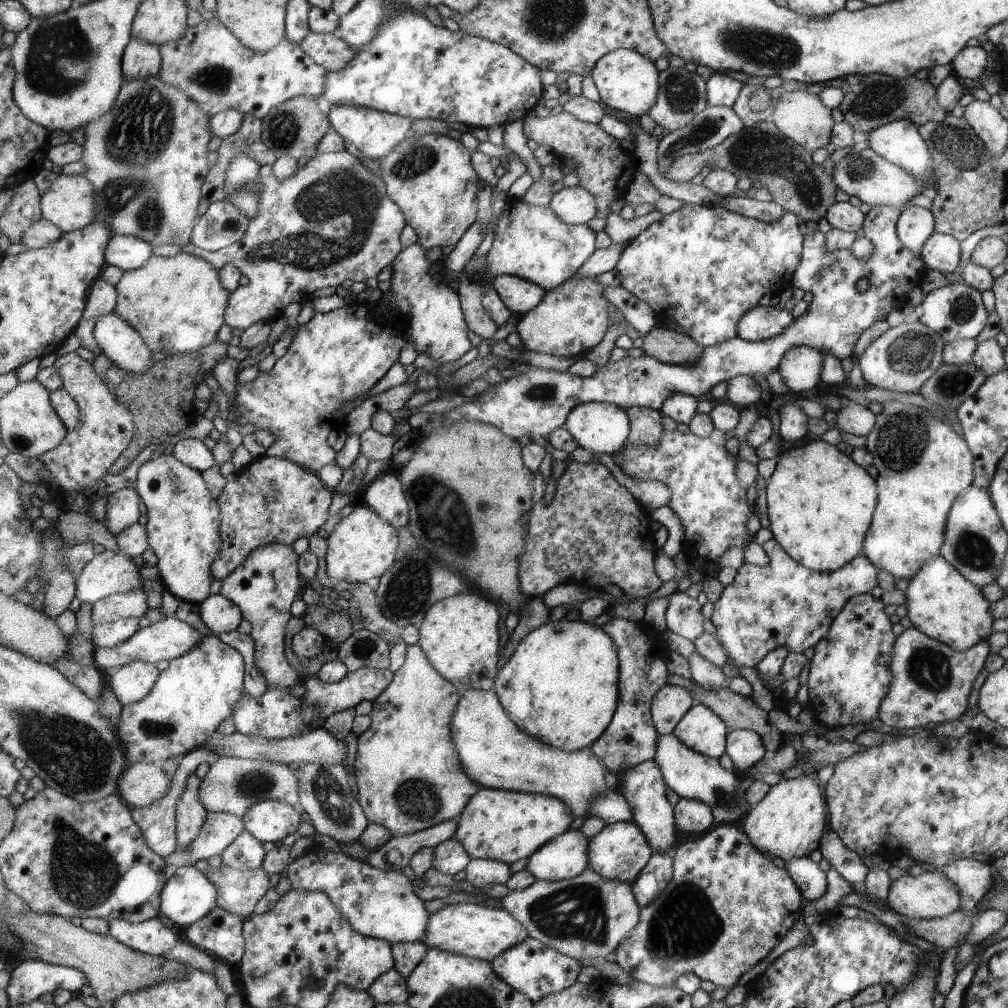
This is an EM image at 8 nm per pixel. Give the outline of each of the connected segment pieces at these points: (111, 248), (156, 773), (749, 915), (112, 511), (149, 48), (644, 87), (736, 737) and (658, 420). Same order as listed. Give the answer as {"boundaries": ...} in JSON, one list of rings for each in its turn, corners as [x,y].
{"boundaries":[[[[113,235],[106,250],[106,262],[125,272],[141,268],[153,256],[153,245],[135,235]]],[[[138,762],[123,772],[119,794],[131,808],[143,808],[167,795],[171,781],[158,764]]],[[[713,824],[703,836],[674,849],[673,880],[649,906],[642,908],[641,922],[615,952],[617,964],[633,979],[668,987],[683,974],[695,973],[715,986],[733,986],[743,972],[779,944],[783,934],[799,918],[802,893],[786,869],[775,867],[744,835],[736,824]]],[[[124,488],[107,499],[107,531],[117,538],[126,528],[140,522],[142,496],[137,489]]],[[[132,39],[124,52],[123,72],[127,80],[148,79],[162,69],[162,50],[159,45]]],[[[617,49],[603,56],[592,72],[593,80],[599,90],[602,102],[611,109],[627,112],[633,117],[650,114],[657,104],[659,91],[662,90],[660,73],[656,61],[631,49]]],[[[731,729],[727,735],[726,751],[739,775],[753,767],[768,753],[762,738],[745,729]]],[[[633,405],[625,408],[630,416],[631,432],[627,440],[628,446],[658,445],[663,438],[663,413],[655,409]]]]}

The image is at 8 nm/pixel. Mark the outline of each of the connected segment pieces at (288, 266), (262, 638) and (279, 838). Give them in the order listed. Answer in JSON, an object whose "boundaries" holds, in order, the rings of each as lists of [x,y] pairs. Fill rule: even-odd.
{"boundaries":[[[[347,150],[317,154],[287,180],[279,180],[263,165],[258,183],[261,185],[260,209],[243,240],[217,252],[199,248],[192,242],[181,248],[181,252],[205,259],[219,270],[233,263],[249,278],[248,285],[239,287],[230,296],[226,324],[231,328],[243,332],[259,321],[272,322],[283,316],[289,304],[310,302],[319,288],[335,288],[345,280],[365,282],[377,278],[403,250],[401,232],[408,224],[406,213],[389,196],[387,183],[381,176],[363,166],[363,162]]],[[[281,543],[268,544],[254,548],[245,563],[241,563],[226,579],[221,580],[220,593],[237,603],[242,608],[244,619],[252,625],[251,634],[255,640],[254,663],[267,683],[268,690],[289,689],[290,686],[300,683],[299,673],[287,660],[287,642],[285,642],[287,624],[292,616],[291,604],[301,598],[301,592],[305,585],[305,580],[297,568],[297,560],[299,560],[299,556],[293,550],[293,546]]],[[[265,799],[254,804],[243,817],[246,831],[262,843],[286,843],[297,836],[302,809],[285,801]]]]}

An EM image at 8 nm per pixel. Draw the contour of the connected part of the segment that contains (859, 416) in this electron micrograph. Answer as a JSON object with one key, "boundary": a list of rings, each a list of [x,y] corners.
{"boundary":[[[847,402],[841,406],[836,414],[835,422],[837,430],[854,434],[855,436],[865,436],[872,428],[876,416],[864,407],[854,402]]]}

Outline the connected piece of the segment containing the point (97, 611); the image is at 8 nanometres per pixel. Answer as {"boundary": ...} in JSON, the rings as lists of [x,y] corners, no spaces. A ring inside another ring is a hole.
{"boundary":[[[131,591],[106,596],[93,605],[92,615],[97,623],[110,623],[122,618],[139,617],[147,612],[145,591]]]}

